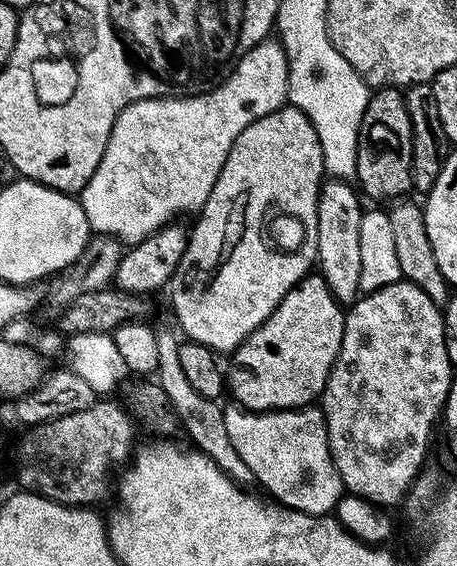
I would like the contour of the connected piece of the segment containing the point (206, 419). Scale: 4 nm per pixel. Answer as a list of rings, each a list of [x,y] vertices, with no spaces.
[[[163,325],[154,328],[154,340],[157,344],[158,357],[158,365],[155,371],[157,376],[159,375],[157,383],[165,391],[165,397],[169,397],[173,409],[177,411],[177,417],[180,418],[182,434],[191,438],[190,446],[194,450],[205,453],[205,457],[212,459],[236,483],[240,485],[250,484],[252,478],[249,465],[245,465],[245,461],[241,461],[237,449],[233,449],[233,441],[229,441],[229,433],[225,430],[224,404],[219,399],[201,397],[197,393],[197,389],[193,389],[193,385],[189,385],[189,381],[185,378],[185,373],[181,370],[179,361],[181,339],[174,330],[172,331],[167,331]]]

